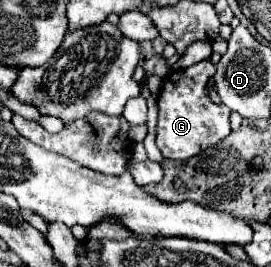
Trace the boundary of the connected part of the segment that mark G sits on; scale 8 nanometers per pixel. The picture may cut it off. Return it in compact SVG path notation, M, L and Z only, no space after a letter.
M204 59L192 67L170 71L168 77L164 77L158 95L160 111L156 123L156 145L166 159L186 161L230 135L230 125L228 125L230 109L226 105L214 103L206 93L206 85L214 75L214 71L216 71L214 63L210 59Z

